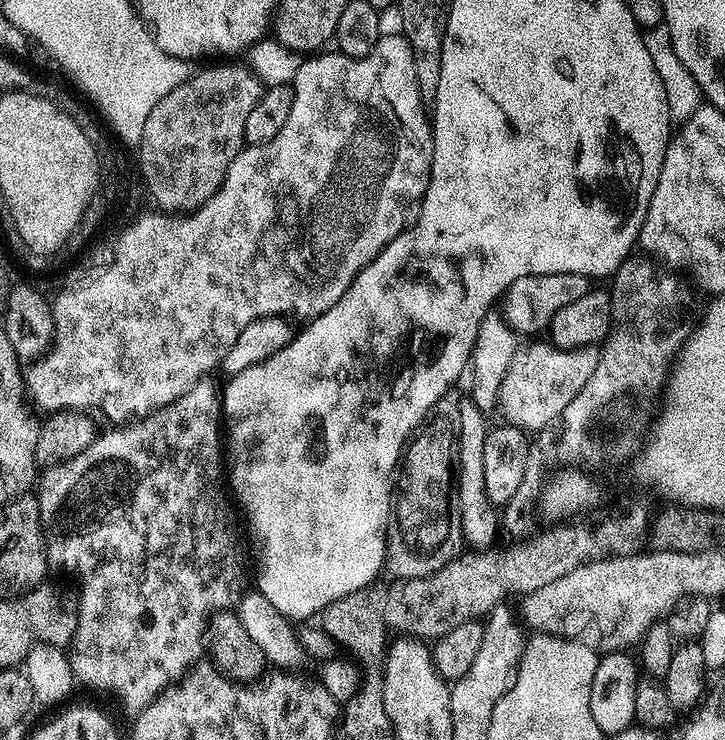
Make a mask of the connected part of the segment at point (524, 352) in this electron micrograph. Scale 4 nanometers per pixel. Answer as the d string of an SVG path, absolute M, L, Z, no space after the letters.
M555 343L532 344L529 348L521 347L508 368L504 381L500 383L498 412L505 416L507 423L513 428L523 429L524 423L537 424L537 429L545 429L560 420L570 402L589 381L598 366L600 348L596 346L557 346Z

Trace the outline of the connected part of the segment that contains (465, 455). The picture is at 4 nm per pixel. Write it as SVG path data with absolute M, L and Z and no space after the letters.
M464 396L457 403L459 410L459 510L462 518L462 532L465 543L474 550L486 550L500 532L500 520L497 509L486 498L485 482L483 481L483 451L485 438L490 431L486 426L487 417L479 407Z

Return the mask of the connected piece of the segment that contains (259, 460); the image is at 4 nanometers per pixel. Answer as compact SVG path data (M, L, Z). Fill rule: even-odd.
M403 231L403 232L400 232L400 233L398 233L398 234L397 234L397 235L396 235L396 236L395 236L395 238L394 238L394 239L393 239L393 240L391 240L391 241L390 241L390 242L389 242L389 243L388 243L388 244L387 244L387 246L385 246L385 247L384 247L384 249L382 249L382 251L380 251L380 255L379 255L379 259L380 259L380 288L372 288L372 304L348 304L348 296L356 296L356 288L355 288L355 286L354 286L354 285L353 285L353 284L351 284L351 285L350 285L350 287L348 287L348 289L347 289L347 290L346 290L346 294L342 294L342 298L338 298L338 302L334 302L334 306L330 306L330 310L326 310L326 311L325 311L325 312L324 312L324 313L323 313L323 314L321 314L321 315L320 315L320 316L316 316L316 317L315 317L315 318L313 318L313 319L312 319L312 320L310 320L310 321L307 321L307 323L305 323L305 324L304 324L304 325L303 325L303 327L301 327L301 328L304 328L304 329L302 329L302 330L301 330L301 332L300 332L300 329L299 329L299 331L297 331L297 332L296 332L296 333L295 333L295 335L293 335L293 338L292 338L292 340L291 340L291 341L290 341L290 343L288 343L288 345L286 345L286 347L285 347L285 348L283 348L283 349L282 349L282 350L278 350L278 354L274 354L274 355L273 355L273 356L271 356L271 358L270 358L270 359L268 359L268 361L266 361L266 362L265 362L265 363L264 363L264 364L259 364L259 365L258 365L258 366L250 366L250 367L249 367L249 368L247 368L247 369L246 369L246 370L242 370L242 371L241 371L241 372L240 372L240 373L239 373L239 374L238 374L238 375L236 375L236 376L234 376L234 377L231 377L231 379L229 379L229 380L228 380L228 381L227 381L227 383L228 383L228 385L226 385L226 386L225 386L225 388L224 388L224 390L223 390L223 388L222 388L222 416L223 416L223 420L222 420L222 424L223 424L223 427L224 427L224 428L225 428L225 429L226 429L226 460L227 460L227 463L228 463L228 460L229 460L229 462L230 462L230 463L232 463L232 473L230 473L230 474L229 474L229 476L228 476L228 473L227 473L227 476L226 476L226 480L227 480L227 483L228 483L228 484L229 484L229 485L230 485L230 492L231 492L231 495L232 495L232 496L233 496L233 497L234 497L234 500L235 500L235 503L236 503L236 500L237 500L237 502L238 502L238 503L240 503L240 508L241 508L241 510L242 510L242 511L244 511L244 516L245 516L245 518L246 518L246 519L248 519L248 532L249 532L249 534L250 534L250 535L252 535L252 544L253 544L253 546L254 546L254 547L256 547L256 584L255 584L255 587L256 587L256 588L257 588L257 589L258 589L258 590L259 590L259 591L260 591L260 592L261 592L261 594L263 594L263 595L264 595L264 597L265 597L265 598L267 598L267 599L268 599L268 600L269 600L269 602L271 602L271 604L273 604L273 605L274 605L274 607L275 607L275 608L277 608L277 610L279 610L279 611L280 611L280 613L281 613L281 614L282 614L282 615L283 615L283 616L287 616L287 617L288 617L288 619L289 619L289 621L292 621L292 622L304 622L304 621L305 621L305 620L306 620L306 618L307 618L307 616L308 616L308 615L312 615L312 614L314 614L314 613L315 613L315 612L318 612L318 611L321 611L321 610L322 610L322 609L323 609L323 608L325 608L325 607L326 607L326 605L328 605L328 604L333 604L333 603L334 603L334 601L336 601L336 600L337 600L337 599L338 599L338 598L342 598L342 597L343 597L343 596L345 596L345 595L346 595L346 594L350 594L350 593L351 593L351 592L353 592L353 591L354 591L354 590L358 590L358 589L359 589L359 588L366 588L366 587L369 587L369 585L371 585L371 584L372 584L372 583L373 583L373 581L375 581L375 580L372 580L372 579L374 579L374 578L375 578L375 576L376 576L376 575L378 575L378 574L379 574L379 572L380 572L380 568L381 568L381 572L382 572L382 569L383 569L383 568L384 568L384 567L385 567L385 564L386 564L386 557L387 557L387 531L388 531L388 525L389 525L389 523L390 523L390 513L391 513L391 512L392 512L392 511L393 511L393 508L394 508L394 484L393 484L393 480L394 480L394 473L395 473L395 472L396 472L396 471L397 471L397 468L398 468L398 465L399 465L399 463L400 463L400 461L401 461L401 459L402 459L402 453L403 453L403 450L404 450L404 445L405 445L405 444L407 444L407 442L408 442L408 437L409 437L409 436L411 436L411 435L412 435L412 433L413 433L413 432L415 432L415 431L416 431L416 427L418 427L418 425L420 425L420 423L422 423L422 421L423 421L423 420L424 420L424 416L425 416L425 414L426 414L426 413L428 413L428 411L429 411L429 410L430 410L430 406L434 406L434 402L438 402L438 398L442 398L442 397L443 397L443 396L446 396L446 395L449 395L449 392L450 392L450 389L451 389L451 388L448 388L448 387L450 387L450 386L451 386L451 384L452 384L452 383L454 383L454 382L455 382L455 380L456 380L456 379L458 379L458 378L459 378L459 376L460 376L460 375L462 375L462 374L463 374L463 372L464 372L464 375L465 375L465 372L466 372L466 369L467 369L467 368L468 368L468 367L469 367L469 364L470 364L470 361L471 361L471 358L472 358L472 348L473 348L473 346L474 346L474 345L475 345L475 344L476 344L476 339L477 339L477 338L478 338L478 330L479 330L479 329L480 329L480 323L482 323L482 322L483 322L483 320L484 320L484 317L485 317L485 316L487 316L487 315L488 315L488 313L489 313L489 311L490 311L490 304L476 304L476 312L460 312L460 320L452 320L452 304L436 304L436 280L428 280L428 272L436 272L436 268L435 268L435 266L430 266L430 265L429 265L429 264L412 264L412 250L410 250L410 248L408 248L408 246L406 246L406 233L404 233L404 231ZM388 264L404 264L404 272L388 272ZM428 344L440 344L440 348L432 348L432 352L436 352L436 356L428 356Z

